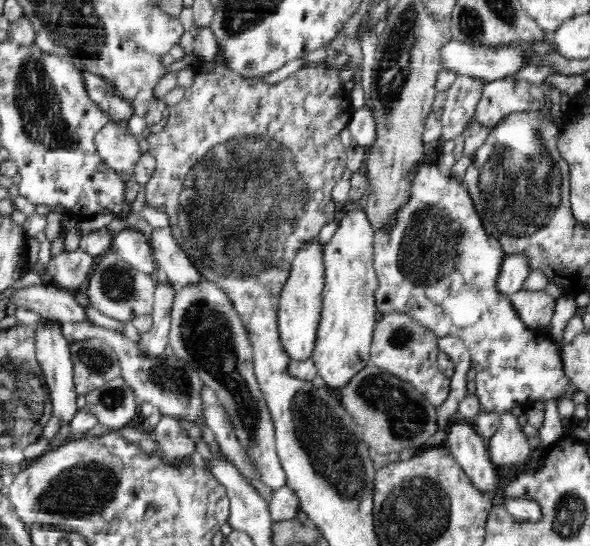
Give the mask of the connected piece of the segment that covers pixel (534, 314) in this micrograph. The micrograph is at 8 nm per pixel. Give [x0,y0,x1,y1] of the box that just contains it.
[509,291,556,330]

